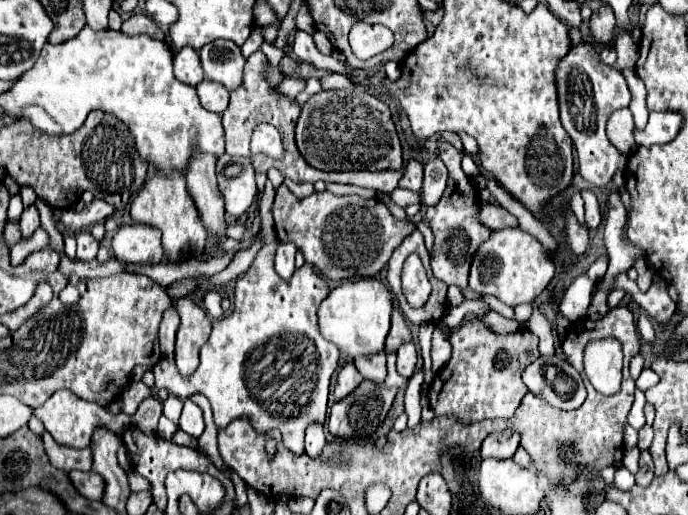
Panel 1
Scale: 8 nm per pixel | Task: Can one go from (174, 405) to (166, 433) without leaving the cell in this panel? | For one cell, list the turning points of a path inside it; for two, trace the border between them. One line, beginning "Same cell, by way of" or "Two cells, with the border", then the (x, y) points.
Two cells, with the border (162, 414), (177, 425)

